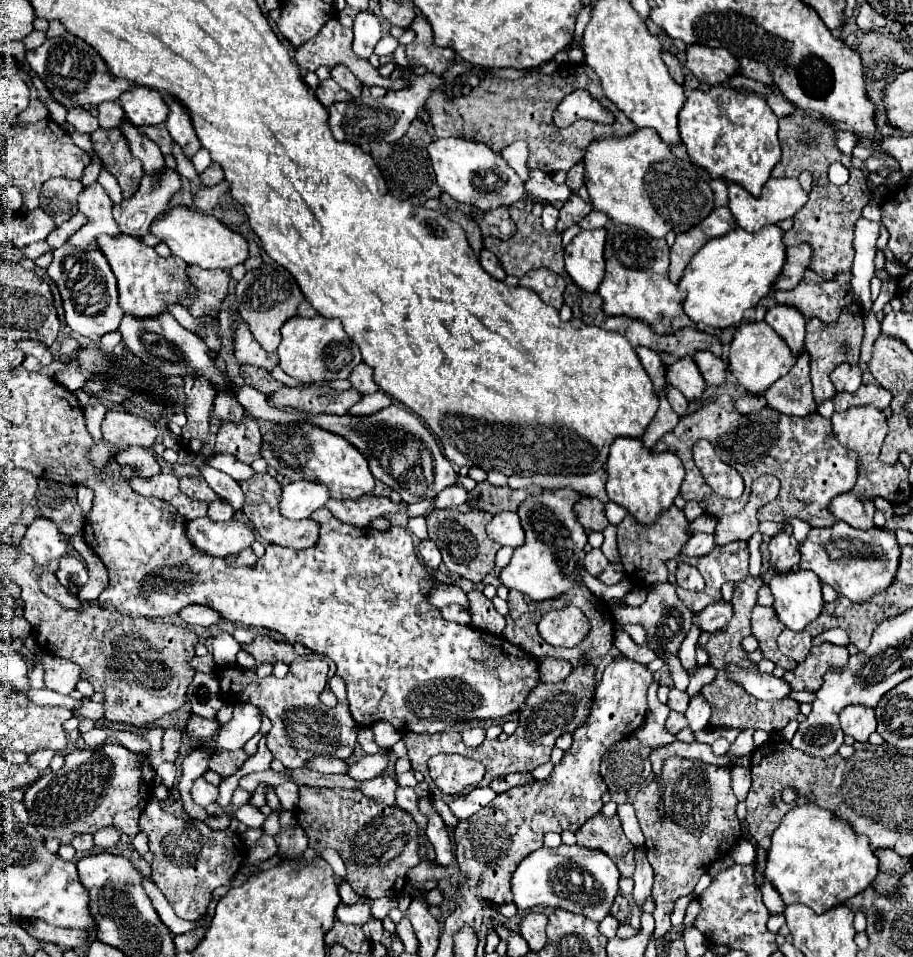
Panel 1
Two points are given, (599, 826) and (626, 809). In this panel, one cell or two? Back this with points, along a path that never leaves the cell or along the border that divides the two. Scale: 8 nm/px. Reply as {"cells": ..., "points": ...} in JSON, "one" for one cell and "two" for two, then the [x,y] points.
{"cells":"two","points":[[617,815],[621,819],[624,834],[627,836],[627,838],[629,838],[631,843],[634,846],[636,846],[636,849]]}

